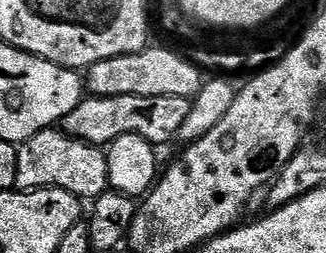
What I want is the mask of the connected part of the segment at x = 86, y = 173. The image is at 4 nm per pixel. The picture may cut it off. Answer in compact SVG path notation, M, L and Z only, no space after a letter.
M60 129L35 133L35 137L18 146L17 156L19 173L16 190L40 191L42 187L58 187L82 201L98 199L103 192L110 190L106 152L94 143L72 139Z

